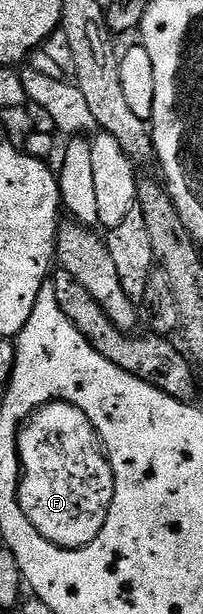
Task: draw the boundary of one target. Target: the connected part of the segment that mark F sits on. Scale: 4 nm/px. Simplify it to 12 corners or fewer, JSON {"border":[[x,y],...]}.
{"border":[[43,405],[17,435],[23,515],[82,549],[113,468],[91,419]]}

